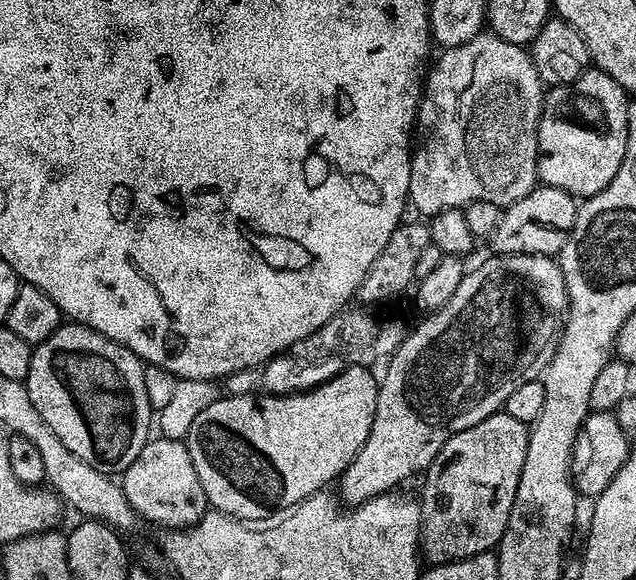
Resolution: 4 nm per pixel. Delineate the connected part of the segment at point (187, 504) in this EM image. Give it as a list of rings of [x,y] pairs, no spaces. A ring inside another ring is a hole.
[[[158,435],[132,459],[126,472],[121,474],[120,484],[128,503],[139,518],[147,517],[167,530],[189,529],[207,512],[208,506],[204,487],[196,475],[192,455],[185,441],[173,441]]]

